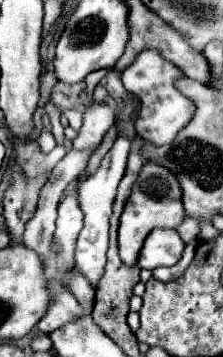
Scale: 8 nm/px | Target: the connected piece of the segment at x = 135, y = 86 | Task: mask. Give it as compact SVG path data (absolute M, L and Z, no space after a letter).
M143 49L135 57L135 61L121 73L123 87L139 101L139 113L135 117L137 135L145 137L151 143L165 145L169 135L177 135L177 131L193 119L195 105L175 87L175 83L183 77L185 73L175 67L175 63L163 59L163 55L159 55L159 51L155 49Z

